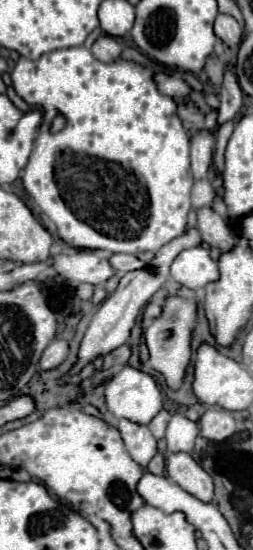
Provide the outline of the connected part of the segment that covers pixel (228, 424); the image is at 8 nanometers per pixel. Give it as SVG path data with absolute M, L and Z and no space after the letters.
M206 410L200 418L200 434L206 440L222 442L236 432L236 420L226 410Z

